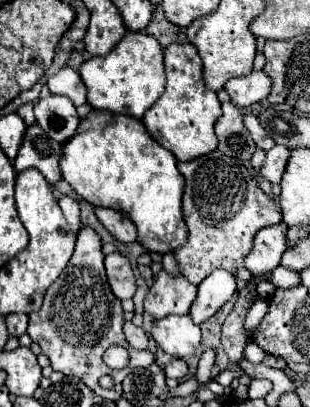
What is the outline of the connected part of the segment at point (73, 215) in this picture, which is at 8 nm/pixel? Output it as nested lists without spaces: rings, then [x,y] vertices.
[[[62,194],[58,202],[60,202],[60,208],[62,208],[62,212],[64,212],[68,224],[72,226],[72,230],[78,232],[78,228],[82,226],[82,224],[80,224],[80,206],[78,206],[78,200],[72,198],[72,196]]]

